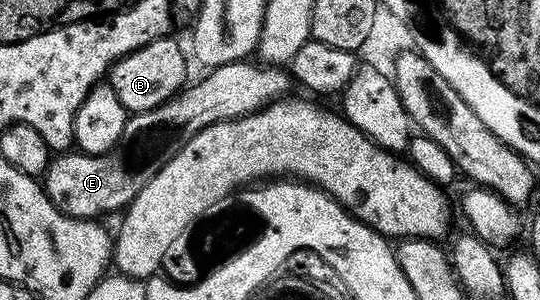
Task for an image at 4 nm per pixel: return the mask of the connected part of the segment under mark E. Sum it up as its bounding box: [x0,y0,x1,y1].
[43,60,293,220]

